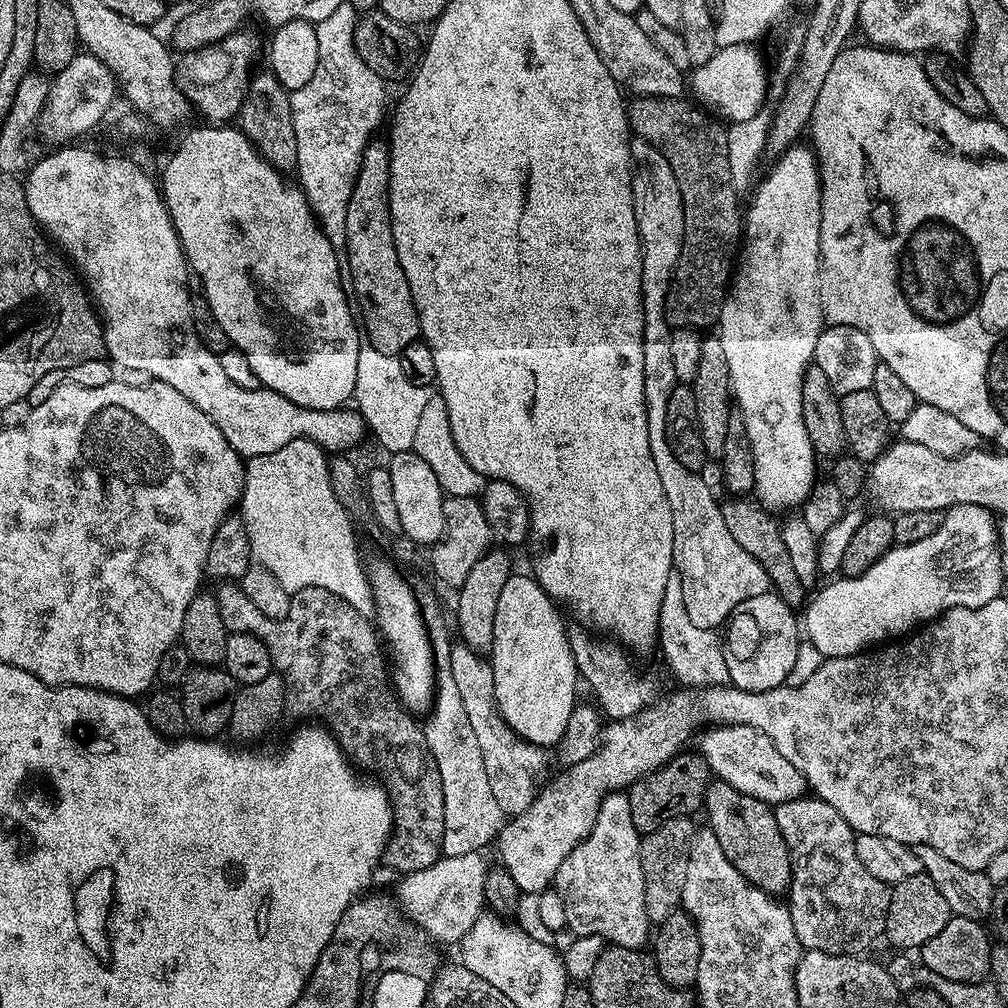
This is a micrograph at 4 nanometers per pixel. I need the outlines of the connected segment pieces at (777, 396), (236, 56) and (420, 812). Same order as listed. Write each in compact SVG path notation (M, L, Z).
M790 147L775 157L776 165L769 170L752 198L752 206L746 210L742 220L742 259L735 269L718 321L726 366L730 366L734 404L746 422L746 434L754 454L754 496L769 510L799 509L818 483L818 457L812 449L810 434L806 434L806 422L802 422L802 382L806 370L813 367L818 338L826 327L820 301L822 194L816 153L811 147L800 147Z
M237 30L225 40L207 44L204 48L183 53L179 57L176 64L176 86L188 99L189 105L205 116L205 121L228 122L239 117L244 95L248 92L248 82L254 75L252 63L260 52L259 38L252 32L244 31Z
M224 582L217 588L220 589L215 589L214 595L226 630L230 634L254 634L254 638L258 638L266 646L266 650L270 650L274 672L284 680L287 711L292 711L296 716L308 716L304 718L311 718L327 728L332 738L338 742L341 753L357 769L365 768L366 771L373 772L368 774L375 777L387 790L388 800L392 804L392 833L384 848L383 867L393 868L396 874L407 874L426 870L426 866L439 860L443 844L443 792L439 772L424 742L421 721L401 704L390 683L389 669L388 672L384 669L386 656L382 651L377 629L370 623L369 617L358 614L354 606L342 602L342 598L330 594L330 590L303 588L292 593L290 614L286 614L286 618L275 620L266 618L266 614L253 606L250 598L242 594L239 583Z

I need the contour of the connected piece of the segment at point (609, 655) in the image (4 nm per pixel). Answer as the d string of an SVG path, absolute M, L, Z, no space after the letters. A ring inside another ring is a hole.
M573 627L569 631L568 641L570 642L570 650L574 654L579 679L583 683L585 680L588 683L589 690L596 695L597 701L595 700L595 703L598 705L599 711L609 721L630 720L632 717L640 715L645 708L649 707L657 699L655 678L643 676L628 661L627 654L629 655L629 653L619 643L609 642L604 639L605 641L600 640L595 644L591 636L593 633L588 632ZM607 642L612 644L607 644Z

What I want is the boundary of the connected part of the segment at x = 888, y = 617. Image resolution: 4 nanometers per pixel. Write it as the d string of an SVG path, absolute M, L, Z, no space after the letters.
M959 504L944 512L942 526L938 526L938 530L930 534L930 538L922 538L922 542L896 544L862 575L836 579L840 580L826 585L824 589L821 587L815 593L817 596L807 601L803 609L804 616L802 612L802 628L806 638L825 658L858 656L873 646L880 646L909 635L913 630L927 624L929 620L941 616L946 610L981 608L986 606L986 602L999 597L1006 573L1002 568L1000 557L997 517L980 504Z

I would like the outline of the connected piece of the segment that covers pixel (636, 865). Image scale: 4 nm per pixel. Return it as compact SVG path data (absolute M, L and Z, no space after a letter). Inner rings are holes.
M623 791L610 792L600 804L598 818L588 837L556 871L554 891L566 906L567 931L573 937L601 936L623 950L640 950L650 940L646 890L642 882L642 834L630 818L630 802Z

